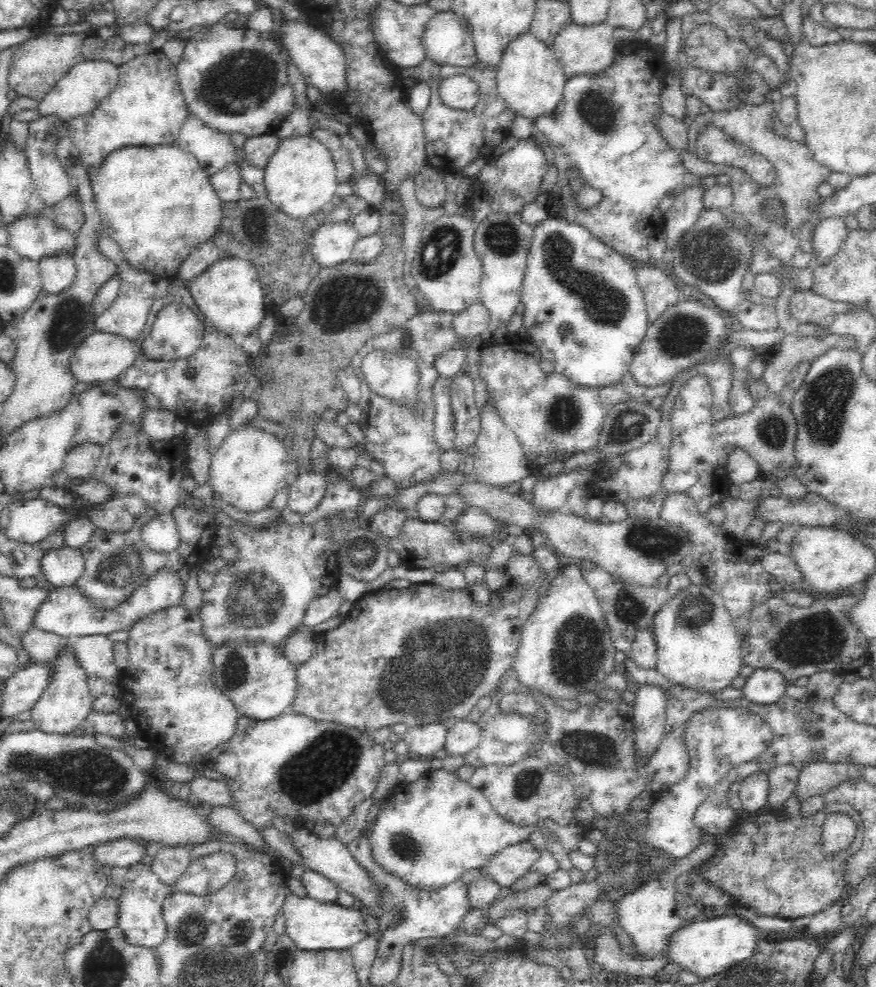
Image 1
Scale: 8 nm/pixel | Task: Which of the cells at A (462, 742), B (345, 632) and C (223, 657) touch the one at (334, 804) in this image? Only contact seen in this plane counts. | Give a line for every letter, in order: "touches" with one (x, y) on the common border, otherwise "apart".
A: apart
B: touches (328, 720)
C: touches (265, 719)

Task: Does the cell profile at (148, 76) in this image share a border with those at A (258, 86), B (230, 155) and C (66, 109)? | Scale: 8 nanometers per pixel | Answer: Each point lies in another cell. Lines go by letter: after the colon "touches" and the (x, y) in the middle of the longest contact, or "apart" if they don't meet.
A: touches (180, 88)
B: touches (179, 127)
C: touches (101, 99)

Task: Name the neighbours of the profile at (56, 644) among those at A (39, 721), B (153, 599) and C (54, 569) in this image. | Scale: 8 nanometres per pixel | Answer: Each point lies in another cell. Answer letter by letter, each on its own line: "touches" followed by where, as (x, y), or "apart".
A: touches (59, 651)
B: touches (53, 632)
C: apart

